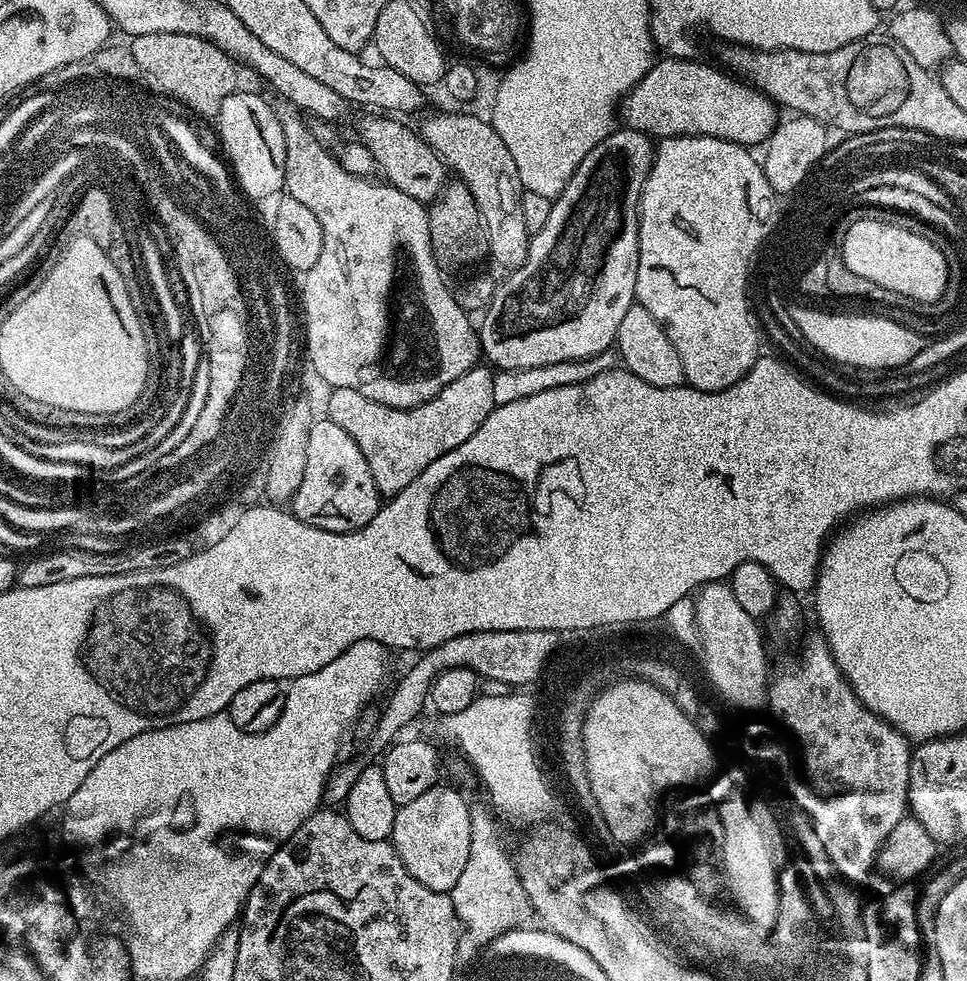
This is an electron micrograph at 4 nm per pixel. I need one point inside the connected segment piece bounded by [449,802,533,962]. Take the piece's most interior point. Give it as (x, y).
(488, 898)

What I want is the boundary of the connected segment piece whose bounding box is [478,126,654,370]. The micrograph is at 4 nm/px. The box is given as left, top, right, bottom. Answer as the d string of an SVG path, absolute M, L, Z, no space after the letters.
M620 126L582 158L562 194L553 200L546 226L531 233L526 262L499 281L483 309L484 321L478 324L480 350L493 369L526 370L530 366L589 360L615 345L622 317L636 299L640 192L652 169L653 155L653 137Z

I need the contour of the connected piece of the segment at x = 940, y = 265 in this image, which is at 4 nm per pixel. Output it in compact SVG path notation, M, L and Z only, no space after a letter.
M862 221L849 227L844 240L844 261L854 274L873 283L876 290L885 288L896 298L918 298L918 302L939 300L947 289L948 268L942 250L928 240L895 222Z

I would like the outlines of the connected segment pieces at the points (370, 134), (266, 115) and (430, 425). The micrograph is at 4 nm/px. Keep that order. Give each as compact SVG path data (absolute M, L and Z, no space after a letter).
M364 114L360 120L358 138L370 150L377 169L387 183L393 184L402 194L410 194L410 198L421 202L431 202L446 187L444 172L446 165L439 154L420 137L415 127L407 128L403 119L393 118L388 114Z
M237 90L226 98L226 102L222 102L218 123L223 155L231 168L240 174L240 180L247 189L263 197L276 196L284 188L286 166L284 128L280 125L277 109L272 109L262 97L252 92Z
M483 367L471 368L462 378L454 378L450 386L416 408L391 408L374 402L374 398L366 398L366 394L358 394L358 390L333 388L327 393L327 419L342 426L342 430L358 442L358 450L362 450L366 466L370 466L370 475L381 497L391 498L406 490L430 462L462 446L462 442L486 422L497 404L494 402L493 373Z

